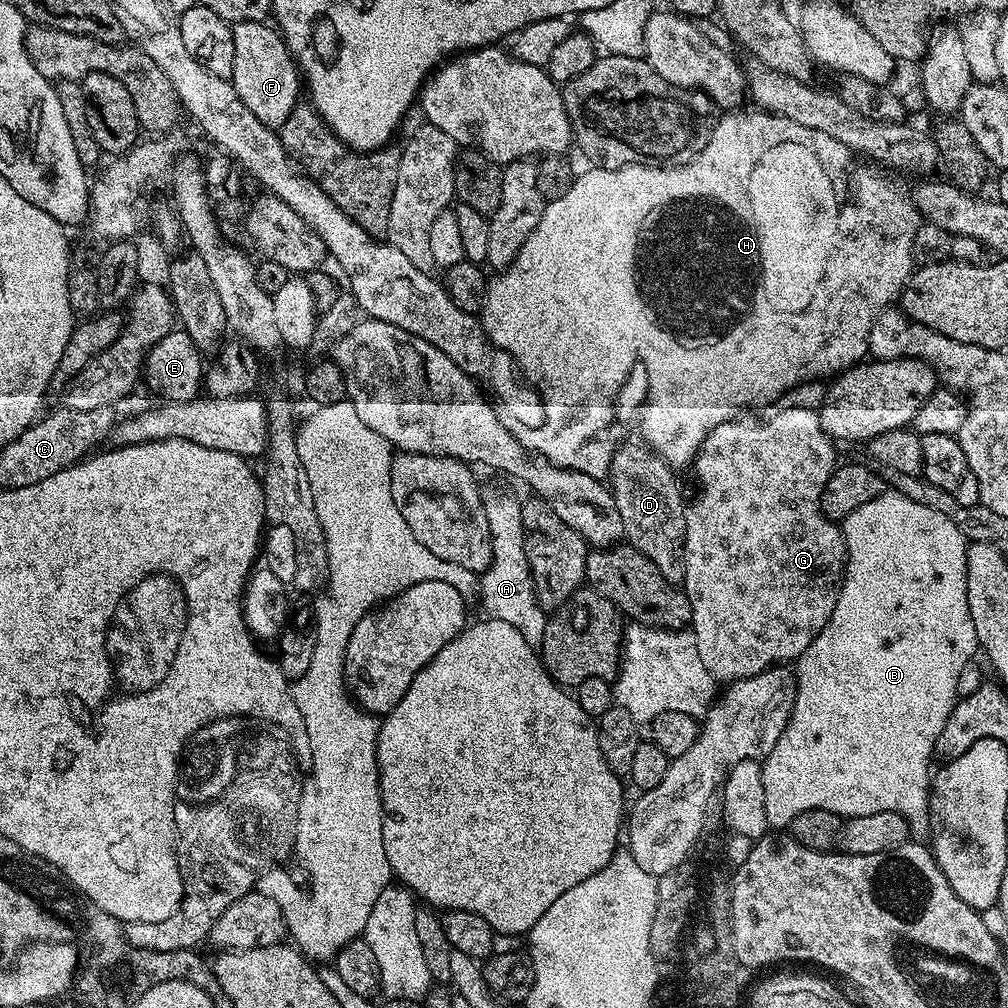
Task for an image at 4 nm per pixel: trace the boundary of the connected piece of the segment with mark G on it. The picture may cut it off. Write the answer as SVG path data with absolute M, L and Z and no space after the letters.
M788 408L773 411L773 413L769 420L737 418L722 422L722 426L714 426L714 430L710 430L710 434L700 443L700 448L696 451L694 469L696 468L696 480L700 483L700 493L697 494L696 501L693 504L691 501L684 510L686 530L684 531L682 590L688 595L690 602L692 611L690 631L696 638L696 649L702 658L702 666L706 666L706 670L717 682L750 678L773 666L799 660L806 646L810 646L810 642L818 638L822 626L830 622L840 593L840 582L844 579L846 553L843 531L833 521L826 519L820 509L822 490L838 467L836 452L832 449L833 441L822 430L819 411Z

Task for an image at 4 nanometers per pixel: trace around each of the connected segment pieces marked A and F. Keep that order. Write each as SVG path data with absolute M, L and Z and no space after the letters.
M486 488L481 496L490 526L492 558L491 566L481 575L480 602L491 619L514 626L522 638L538 648L545 634L547 613L537 602L529 560L525 552L525 532L522 526L521 501L496 488Z
M235 21L232 24L232 37L234 59L231 81L235 93L263 125L278 130L298 103L296 94L300 87L300 74L291 52L279 31L265 21Z

